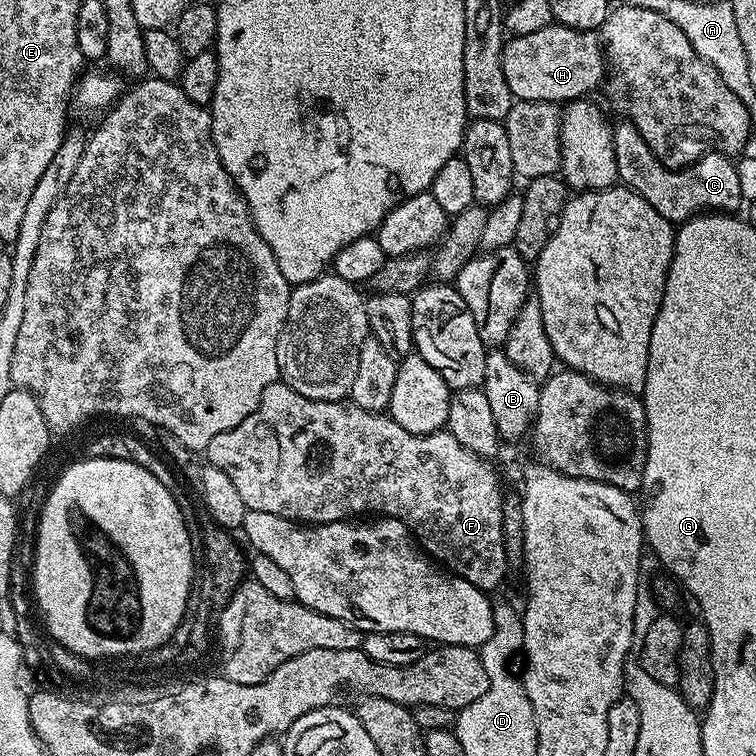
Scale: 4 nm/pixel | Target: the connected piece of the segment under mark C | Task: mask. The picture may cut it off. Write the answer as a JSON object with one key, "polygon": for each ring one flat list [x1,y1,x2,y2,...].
{"polygon":[[617,123,612,129,612,137,619,183,646,198,646,202,650,202,650,206,654,206,654,210,658,210,658,214,672,225,685,224,693,216,701,214,736,214,741,211,745,203,744,184,740,181,739,170,732,165,735,164,733,157,713,150,705,152,696,163,686,168,668,168,656,159,642,134,638,134,632,124]]}

